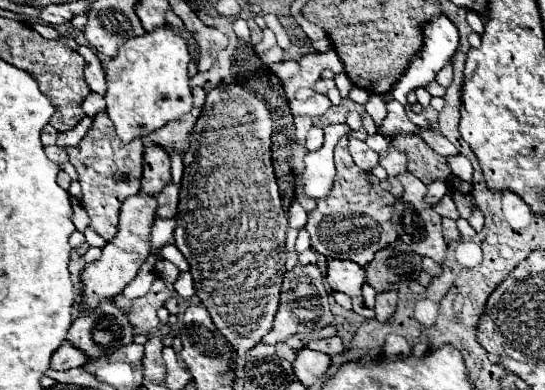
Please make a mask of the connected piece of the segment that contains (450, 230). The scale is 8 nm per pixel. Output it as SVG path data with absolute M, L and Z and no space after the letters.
M444 219L442 223L444 223L444 225L442 225L442 227L444 227L444 239L446 239L448 243L462 239L462 235L460 235L460 231L458 231L458 227L456 227L456 221Z

